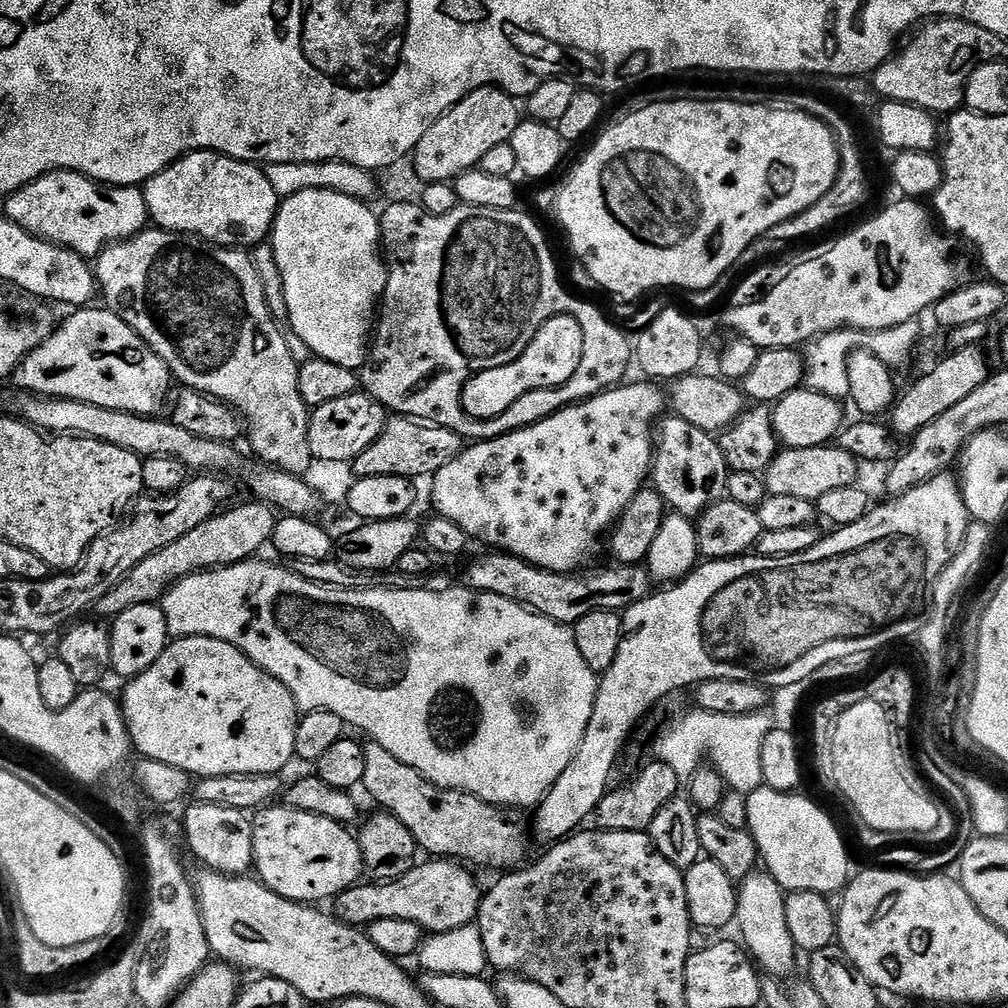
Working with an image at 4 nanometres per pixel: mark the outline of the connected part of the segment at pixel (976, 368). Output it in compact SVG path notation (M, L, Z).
M973 346L963 348L957 352L949 351L945 360L940 360L925 376L920 376L908 389L899 393L898 399L890 409L890 427L897 437L911 438L922 430L922 426L930 426L934 418L946 414L962 398L966 398L982 382L986 382L990 375L988 356L983 352L983 347Z

